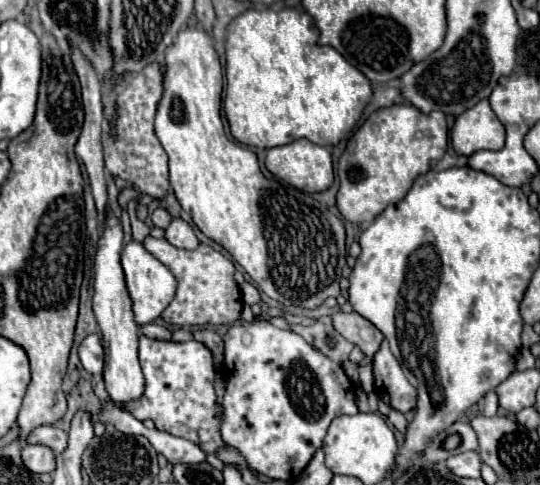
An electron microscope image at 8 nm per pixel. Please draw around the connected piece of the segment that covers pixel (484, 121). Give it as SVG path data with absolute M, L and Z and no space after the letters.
M488 99L466 109L454 123L450 139L458 155L472 155L480 149L498 151L504 147L504 125L492 111Z

